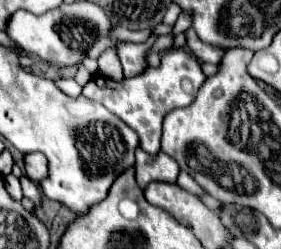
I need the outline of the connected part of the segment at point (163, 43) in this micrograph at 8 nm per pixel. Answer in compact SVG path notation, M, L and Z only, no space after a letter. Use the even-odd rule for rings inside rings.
M159 36L159 38L155 40L155 44L147 50L147 56L149 56L149 54L161 54L161 52L169 50L171 44L173 44L173 36Z

